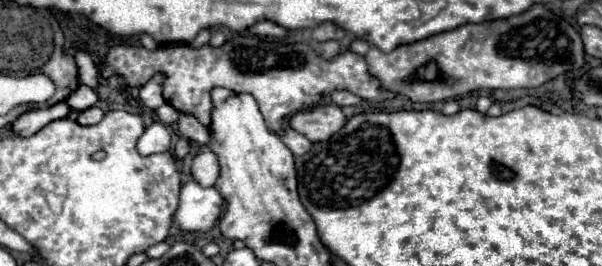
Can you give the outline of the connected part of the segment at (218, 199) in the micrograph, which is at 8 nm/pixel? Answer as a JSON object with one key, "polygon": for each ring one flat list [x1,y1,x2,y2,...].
{"polygon":[[198,182,196,186,182,186,180,190,180,206,174,214,176,222,186,232,206,232,210,230,222,214,222,196,216,188,202,188]]}

